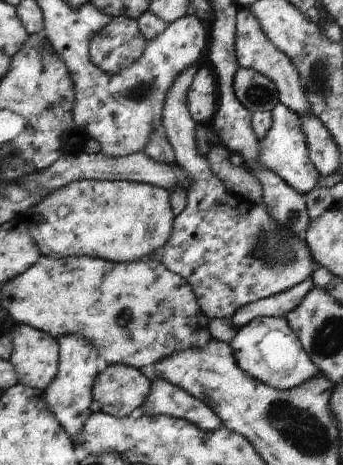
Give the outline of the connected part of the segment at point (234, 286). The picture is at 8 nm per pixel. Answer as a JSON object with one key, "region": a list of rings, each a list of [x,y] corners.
{"region":[[[197,61],[181,69],[166,90],[161,107],[161,122],[166,141],[173,149],[176,165],[180,166],[189,179],[185,191],[187,205],[172,220],[172,231],[166,243],[159,249],[157,261],[166,269],[179,275],[191,288],[196,303],[206,319],[232,317],[244,304],[258,303],[262,298],[287,290],[304,281],[312,273],[314,261],[304,240],[292,236],[288,229],[279,225],[268,215],[263,204],[251,204],[230,195],[222,182],[211,172],[206,158],[196,149],[194,143],[195,121],[192,121],[186,107],[186,92],[198,69]]]}

